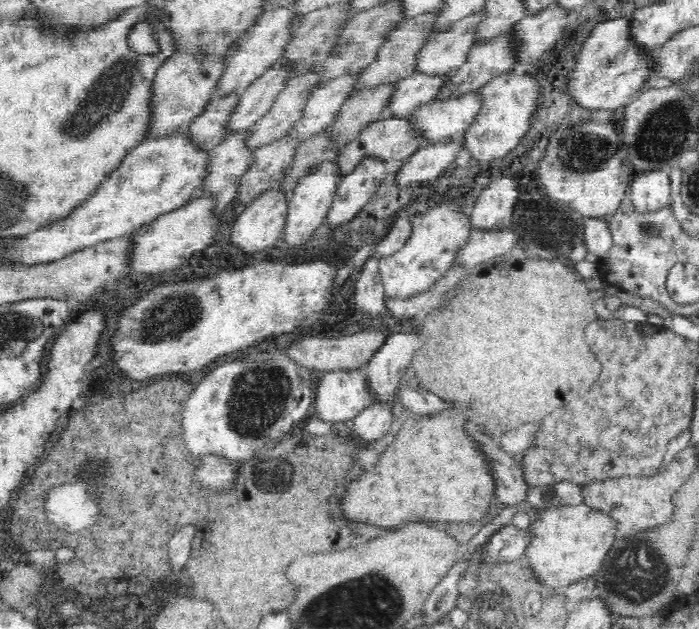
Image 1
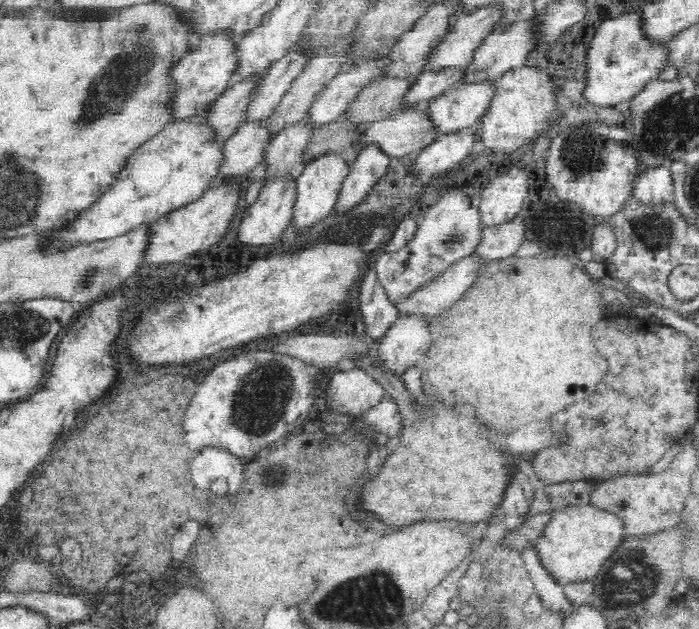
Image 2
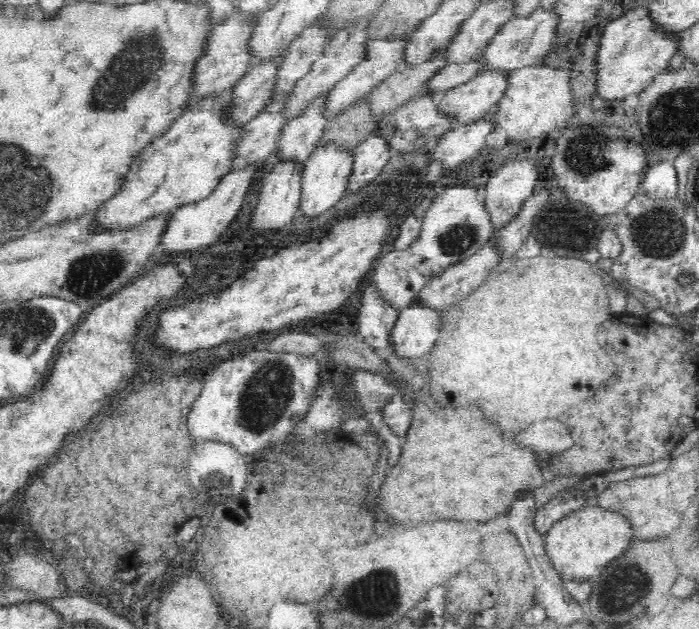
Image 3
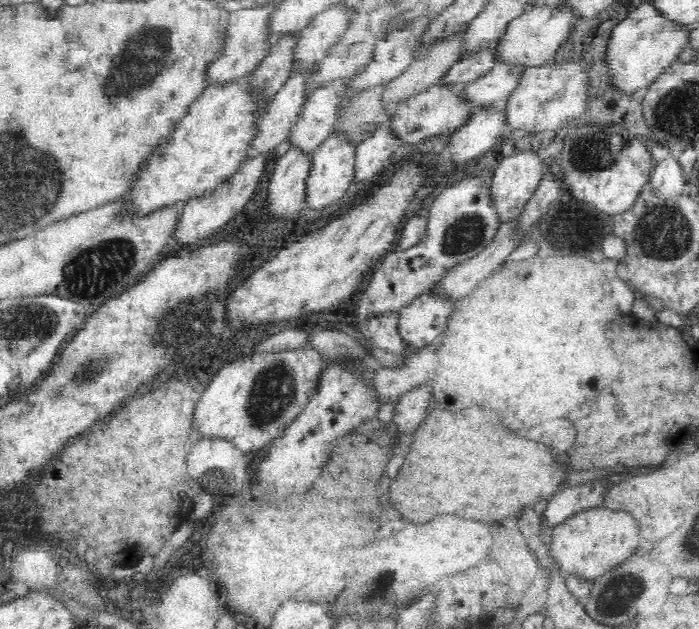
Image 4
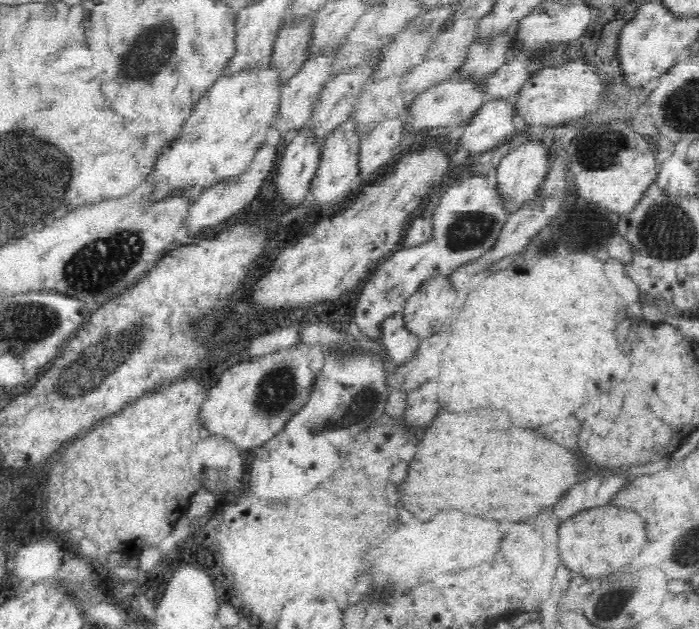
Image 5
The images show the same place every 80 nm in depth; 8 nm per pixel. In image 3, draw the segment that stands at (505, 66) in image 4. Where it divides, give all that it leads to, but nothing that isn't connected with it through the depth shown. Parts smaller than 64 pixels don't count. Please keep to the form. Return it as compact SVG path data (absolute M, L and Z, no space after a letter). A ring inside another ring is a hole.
M487 68L466 84L441 94L438 107L462 125L486 115L493 116L508 88L508 74L506 70Z

